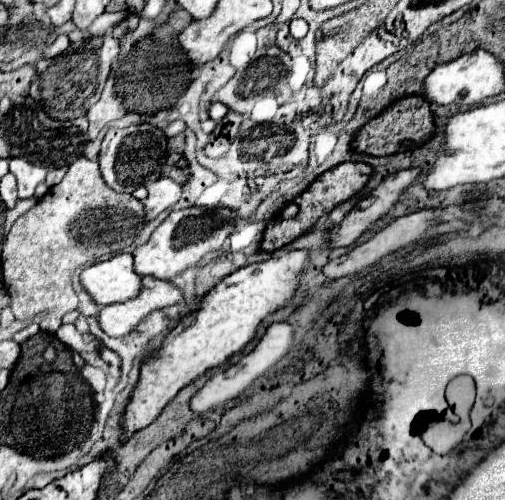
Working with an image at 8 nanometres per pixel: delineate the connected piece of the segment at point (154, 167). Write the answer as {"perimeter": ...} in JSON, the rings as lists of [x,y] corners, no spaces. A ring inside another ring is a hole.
{"perimeter":[[[149,123],[129,125],[125,129],[109,129],[99,151],[99,167],[105,183],[115,191],[133,193],[137,187],[157,181],[161,167],[167,161],[167,141],[169,139],[165,133]]]}

